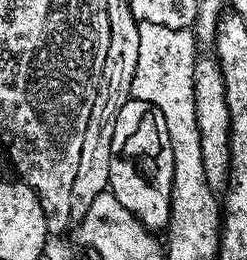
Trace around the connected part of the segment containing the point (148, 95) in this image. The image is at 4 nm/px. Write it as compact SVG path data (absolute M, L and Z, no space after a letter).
M140 23L139 59L131 81L132 98L157 107L165 118L167 142L173 154L174 199L214 199L215 193L205 181L203 149L195 113L195 61L199 44L190 28L164 28L163 25Z

